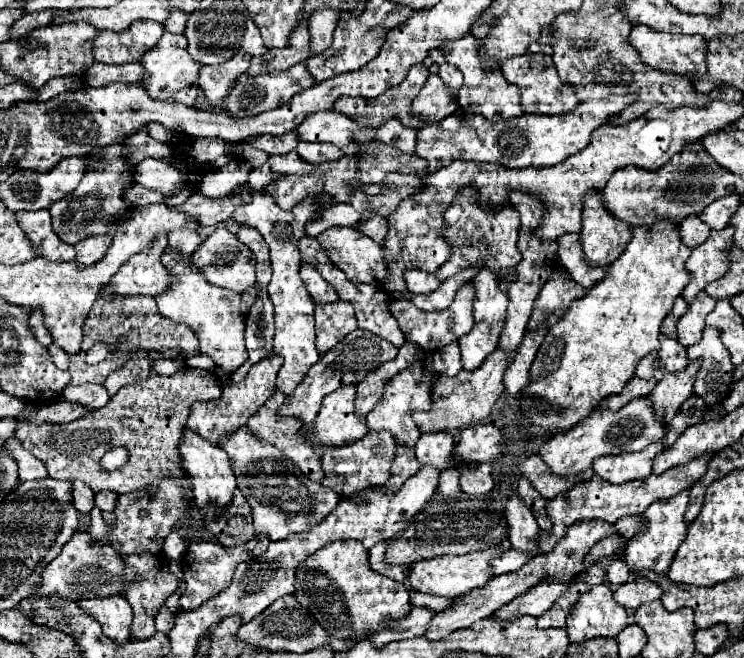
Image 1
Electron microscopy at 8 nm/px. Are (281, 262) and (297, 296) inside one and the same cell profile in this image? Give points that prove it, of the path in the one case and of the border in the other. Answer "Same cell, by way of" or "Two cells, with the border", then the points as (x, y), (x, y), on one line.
Same cell, by way of (284, 285)

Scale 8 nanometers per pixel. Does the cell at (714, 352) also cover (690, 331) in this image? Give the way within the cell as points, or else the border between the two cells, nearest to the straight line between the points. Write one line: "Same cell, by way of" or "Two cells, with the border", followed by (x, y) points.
Two cells, with the border (687, 348), (696, 345), (698, 342), (700, 342), (701, 335), (704, 331), (705, 325)

